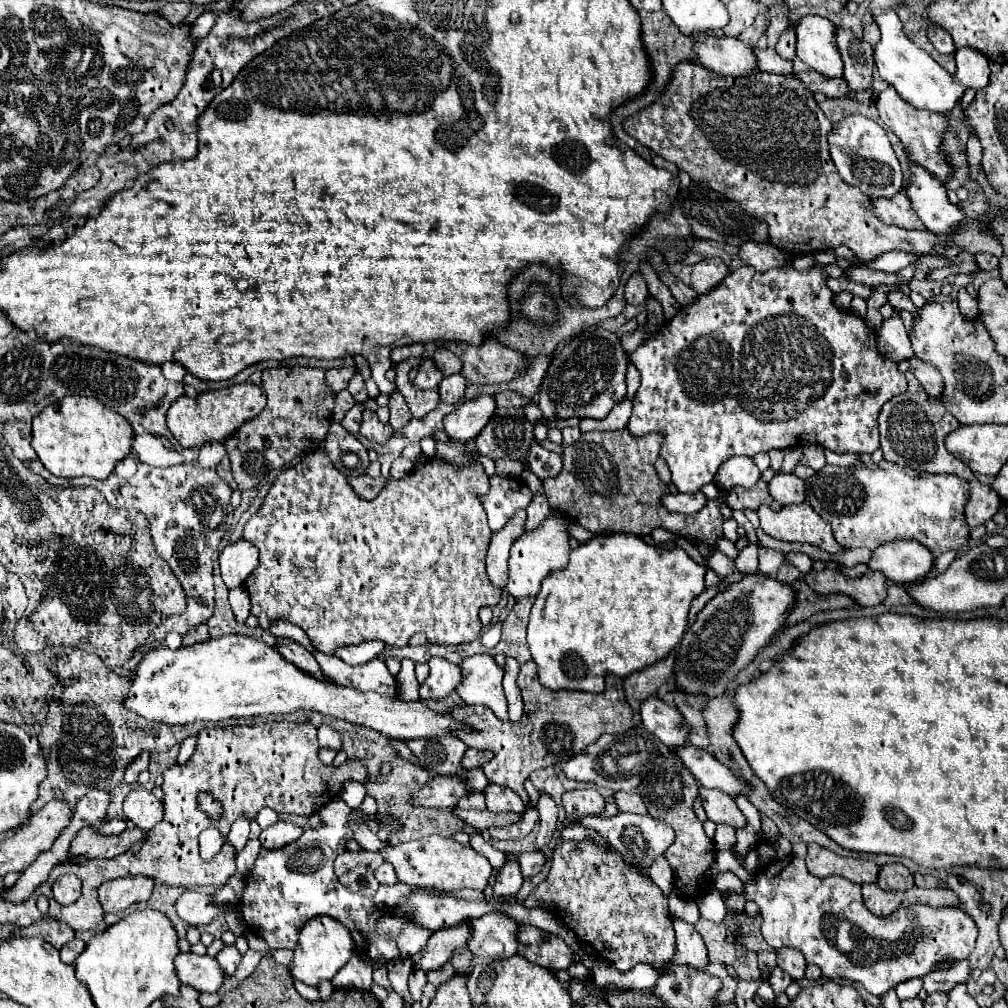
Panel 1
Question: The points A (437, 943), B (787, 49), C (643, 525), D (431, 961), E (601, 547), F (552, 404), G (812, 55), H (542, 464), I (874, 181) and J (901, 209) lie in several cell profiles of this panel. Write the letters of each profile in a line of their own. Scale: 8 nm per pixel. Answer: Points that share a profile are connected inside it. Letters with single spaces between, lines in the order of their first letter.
A D
B
C
E
F
G
H
I
J

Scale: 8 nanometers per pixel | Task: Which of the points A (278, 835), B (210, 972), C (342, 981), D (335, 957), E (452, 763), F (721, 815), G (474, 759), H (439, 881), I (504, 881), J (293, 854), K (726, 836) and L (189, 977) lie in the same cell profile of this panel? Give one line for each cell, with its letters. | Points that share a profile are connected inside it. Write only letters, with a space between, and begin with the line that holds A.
A
B L
C
D
E
F
G
H
I
J
K

